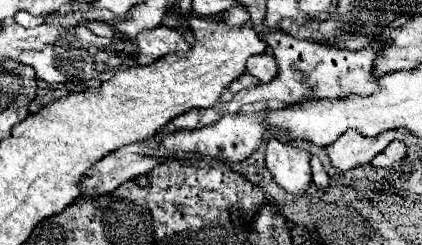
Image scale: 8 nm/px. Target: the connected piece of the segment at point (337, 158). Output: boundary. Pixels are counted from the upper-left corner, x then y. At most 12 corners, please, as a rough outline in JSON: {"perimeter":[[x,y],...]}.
{"perimeter":[[347,130],[327,152],[337,172],[371,162],[401,134]]}

